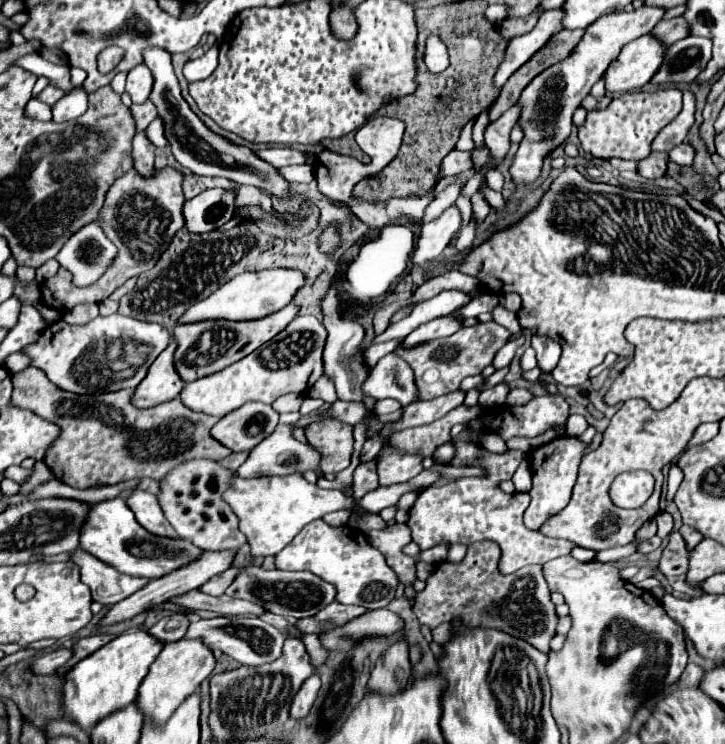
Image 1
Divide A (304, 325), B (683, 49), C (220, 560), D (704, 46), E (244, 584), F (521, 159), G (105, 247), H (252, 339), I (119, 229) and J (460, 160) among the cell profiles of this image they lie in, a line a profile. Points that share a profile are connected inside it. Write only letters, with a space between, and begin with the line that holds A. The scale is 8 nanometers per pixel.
A
B D
C
E
F
G
H
I
J

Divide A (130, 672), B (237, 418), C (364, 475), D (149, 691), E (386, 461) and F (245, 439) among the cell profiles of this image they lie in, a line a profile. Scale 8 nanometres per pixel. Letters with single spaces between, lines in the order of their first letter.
A
B F
C
D
E

